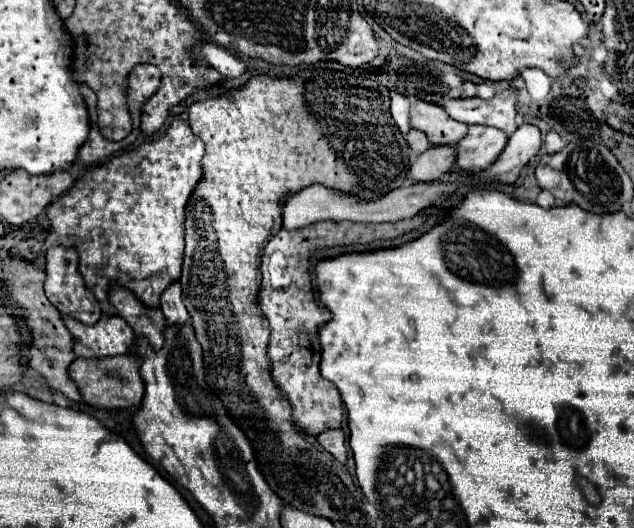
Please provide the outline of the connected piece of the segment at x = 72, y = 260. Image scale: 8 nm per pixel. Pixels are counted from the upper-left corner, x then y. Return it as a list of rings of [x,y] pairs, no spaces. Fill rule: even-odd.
[[[49,247],[47,249],[47,263],[45,263],[45,269],[47,269],[45,295],[61,311],[61,315],[71,315],[73,319],[79,319],[87,325],[93,325],[101,317],[101,305],[99,305],[99,301],[95,301],[95,297],[85,287],[83,275],[79,275],[77,265],[79,265],[79,257],[75,255],[75,247]],[[81,299],[89,299],[93,305],[93,311],[85,311],[81,307]]]

